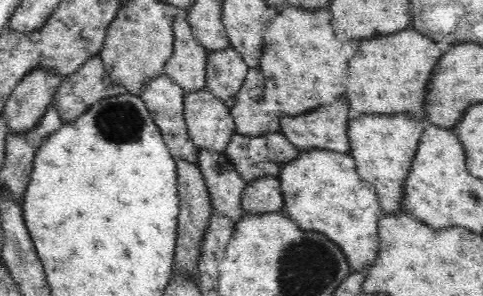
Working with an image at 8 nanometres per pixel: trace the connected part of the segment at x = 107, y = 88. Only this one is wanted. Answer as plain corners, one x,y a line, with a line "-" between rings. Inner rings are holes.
100,54
93,55
69,76
64,76
62,83
56,88
55,97
53,99
54,106
62,118
62,125
76,121
79,115
82,115
89,107
100,99
112,97
113,95
125,94
126,88
120,84
116,84
108,75
104,67

